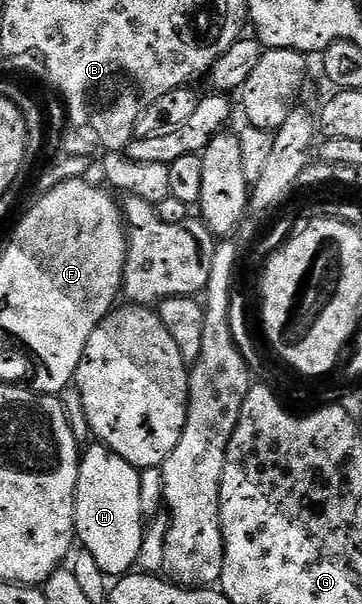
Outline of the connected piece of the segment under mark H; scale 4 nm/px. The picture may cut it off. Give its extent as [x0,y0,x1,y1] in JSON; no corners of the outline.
[76,444,144,580]

